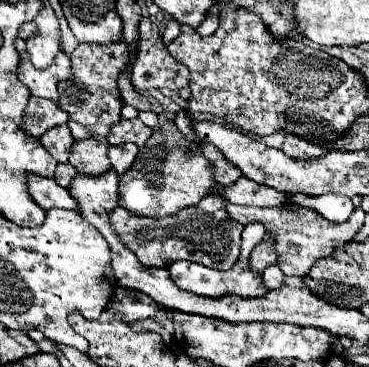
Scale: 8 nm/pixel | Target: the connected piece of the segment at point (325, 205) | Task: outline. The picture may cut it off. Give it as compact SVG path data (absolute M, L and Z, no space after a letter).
M325 193L319 197L307 197L307 195L291 195L291 201L301 205L301 207L309 207L313 211L317 211L319 215L323 215L325 219L333 221L333 223L343 223L351 217L353 213L353 203L349 197L345 195L333 195L333 193Z

